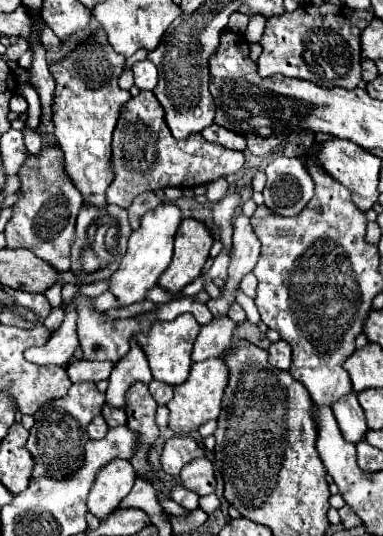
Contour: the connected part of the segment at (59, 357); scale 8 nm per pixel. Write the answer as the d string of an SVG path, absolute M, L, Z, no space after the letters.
M68 309L62 327L56 333L52 333L48 343L42 347L30 347L28 351L24 351L24 357L38 365L68 365L76 349L76 313Z

